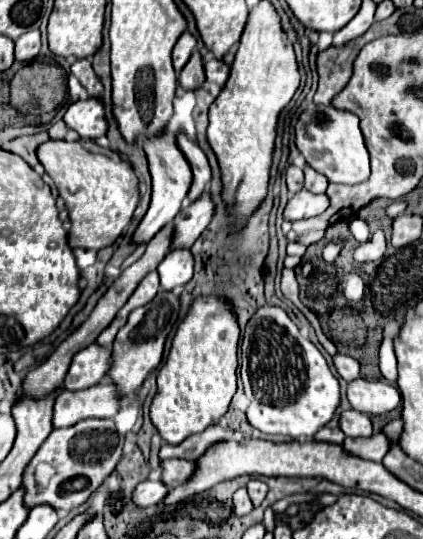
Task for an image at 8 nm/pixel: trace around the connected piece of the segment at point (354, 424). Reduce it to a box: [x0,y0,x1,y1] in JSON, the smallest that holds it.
[340,410,372,438]

